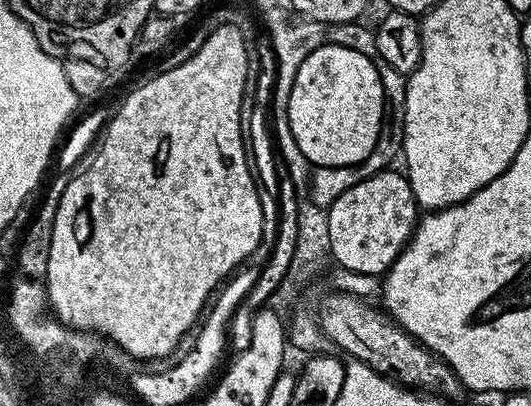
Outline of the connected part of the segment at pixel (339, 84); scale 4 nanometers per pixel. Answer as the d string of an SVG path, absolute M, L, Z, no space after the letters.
M326 41L304 58L292 83L291 96L284 112L289 123L289 136L299 147L300 156L310 165L352 166L375 154L377 137L381 133L382 105L382 87L375 60L356 49Z

